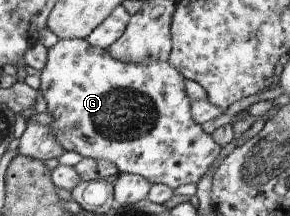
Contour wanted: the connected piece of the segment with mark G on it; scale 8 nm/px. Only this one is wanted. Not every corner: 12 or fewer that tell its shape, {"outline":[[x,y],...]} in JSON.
{"outline":[[62,39],[58,141],[178,189],[222,153],[169,61]]}

